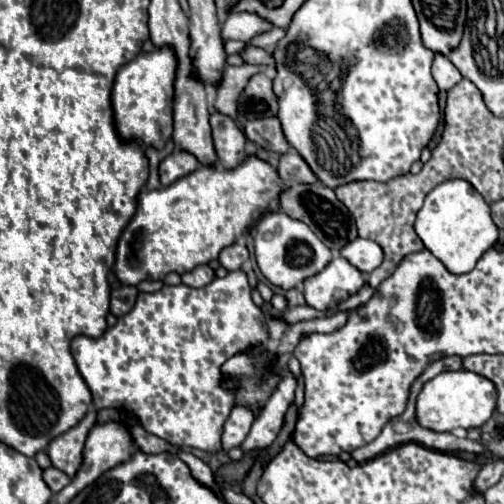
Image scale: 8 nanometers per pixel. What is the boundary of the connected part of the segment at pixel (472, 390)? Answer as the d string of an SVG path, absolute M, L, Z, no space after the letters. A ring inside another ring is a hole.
M465 369L445 371L423 385L415 403L415 419L421 427L431 431L453 431L455 427L471 429L481 427L493 415L495 403L497 391L489 379Z

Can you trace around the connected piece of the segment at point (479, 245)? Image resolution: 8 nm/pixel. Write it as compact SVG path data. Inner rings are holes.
M463 179L445 181L425 197L425 203L417 213L415 231L425 249L429 249L445 265L445 269L455 275L469 273L477 265L479 257L495 245L499 235L499 229L491 219L489 205L473 189L473 185Z

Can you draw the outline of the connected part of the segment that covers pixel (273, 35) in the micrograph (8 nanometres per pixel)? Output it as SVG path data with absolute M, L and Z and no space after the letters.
M276 28L269 30L263 34L254 37L250 44L265 49L270 45L275 45L280 39L282 39L286 34L285 29Z

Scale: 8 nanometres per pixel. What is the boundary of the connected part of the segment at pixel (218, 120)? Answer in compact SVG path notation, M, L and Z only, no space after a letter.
M211 113L211 131L217 157L225 169L239 165L245 159L245 133L235 121L223 113Z

